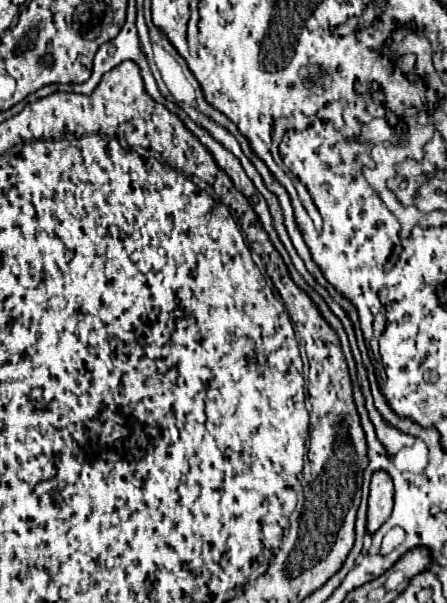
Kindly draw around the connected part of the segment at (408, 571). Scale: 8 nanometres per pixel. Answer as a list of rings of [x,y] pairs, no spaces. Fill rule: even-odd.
[[[415,549],[415,551],[409,551],[407,555],[403,555],[397,561],[393,571],[401,571],[401,573],[405,573],[405,579],[411,579],[413,575],[421,573],[425,567],[429,567],[427,551],[425,549]]]

